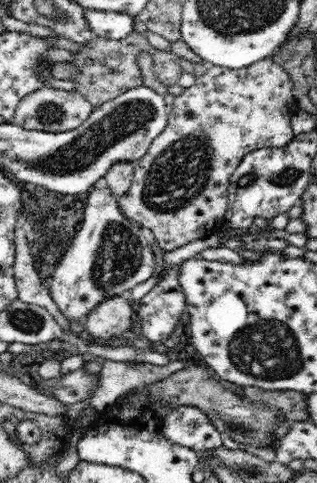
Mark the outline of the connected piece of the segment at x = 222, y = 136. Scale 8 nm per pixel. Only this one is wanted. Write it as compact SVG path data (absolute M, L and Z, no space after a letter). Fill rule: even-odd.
M271 58L261 62L257 61L257 63L249 65L249 67L237 70L229 70L217 65L207 65L206 73L202 77L197 77L195 84L191 88L185 89L181 95L174 97L174 102L168 110L168 122L165 129L154 139L155 141L153 141L145 156L134 163L133 181L130 183L127 195L123 195L118 200L120 210L131 221L140 224L140 227L151 229L160 249L165 252L173 251L195 240L201 240L220 230L225 226L223 219L225 219L228 211L228 185L234 169L241 164L245 155L265 147L284 147L292 141L294 133L290 119L293 119L293 114L299 111L298 99L293 96L293 91L292 77L289 76L287 71L283 71L278 65L274 65Z

